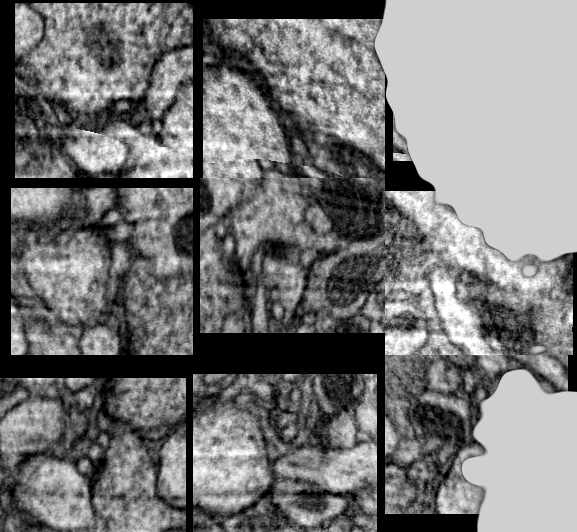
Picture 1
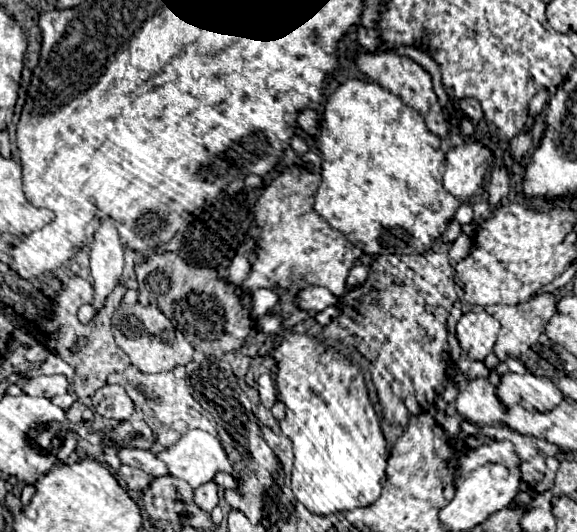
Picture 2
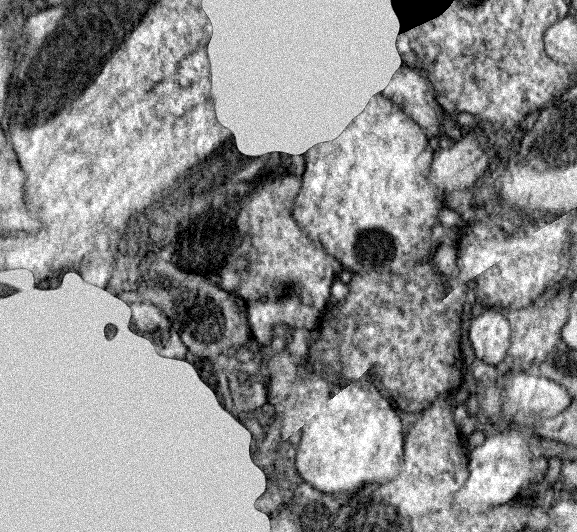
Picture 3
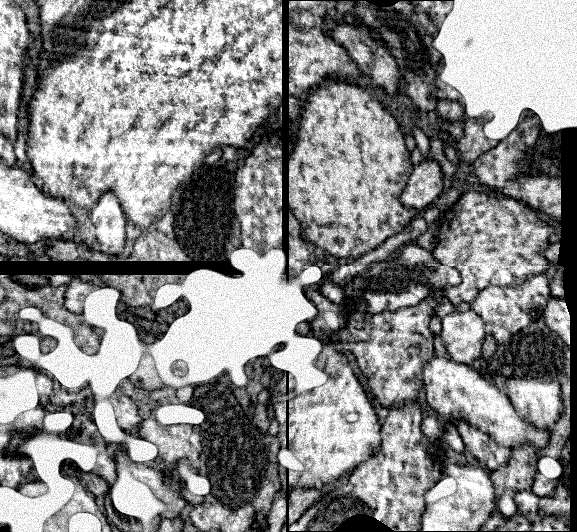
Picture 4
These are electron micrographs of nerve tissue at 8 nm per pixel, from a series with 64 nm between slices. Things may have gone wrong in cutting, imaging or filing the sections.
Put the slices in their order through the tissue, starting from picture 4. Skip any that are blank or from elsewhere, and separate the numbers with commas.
4, 2, 3, 1

